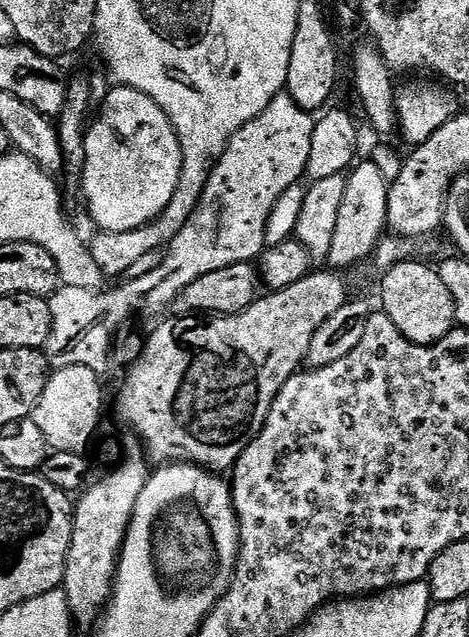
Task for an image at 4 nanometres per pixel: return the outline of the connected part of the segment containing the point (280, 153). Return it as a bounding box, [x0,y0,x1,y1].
[42,91,315,371]

